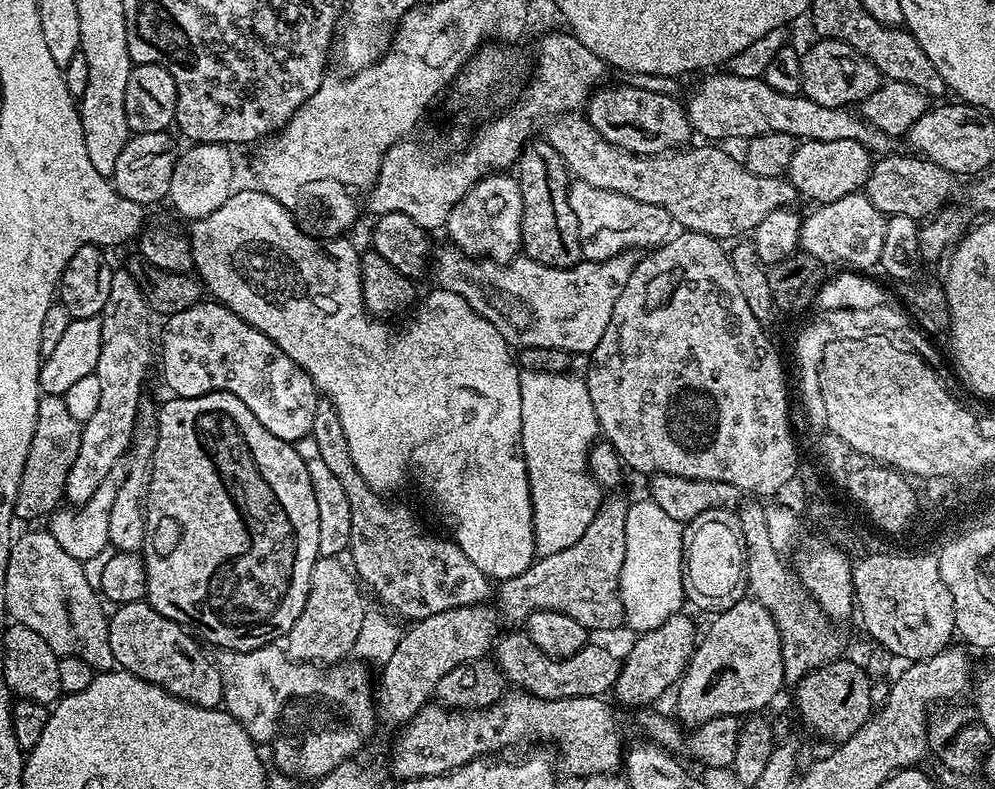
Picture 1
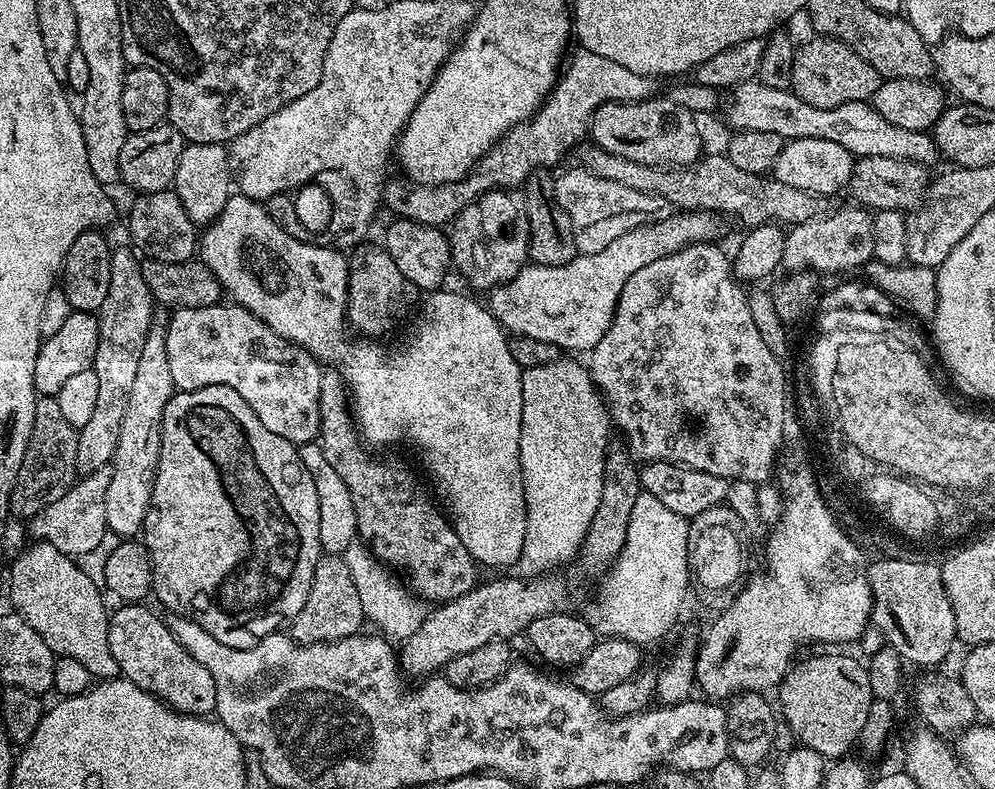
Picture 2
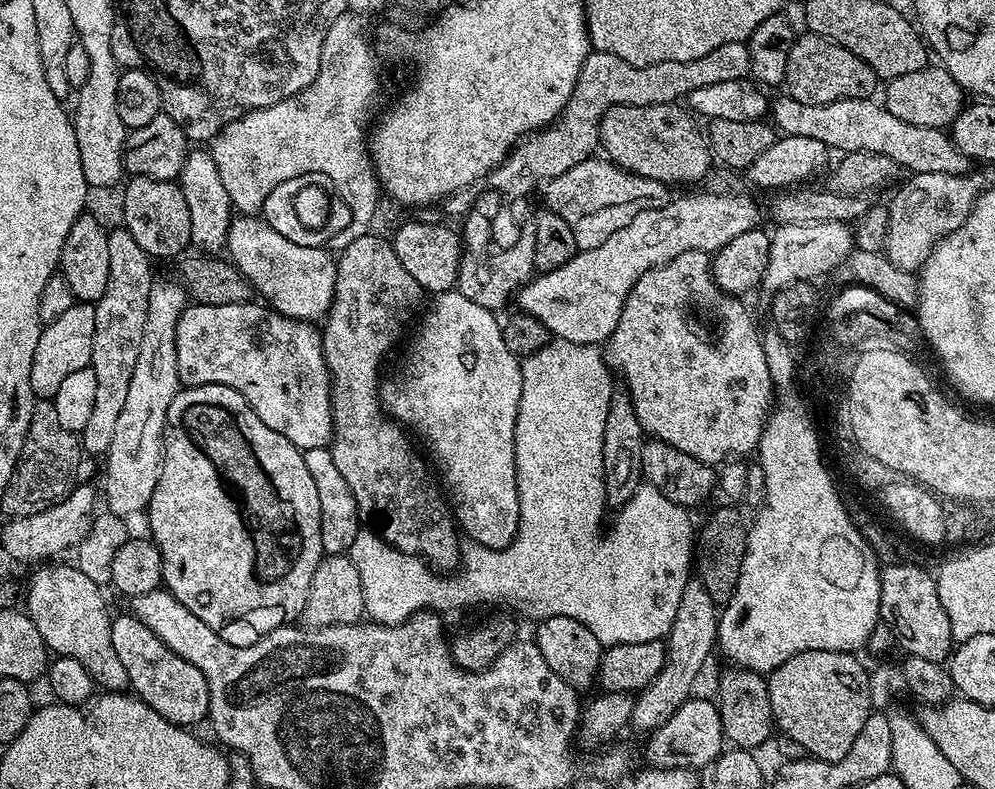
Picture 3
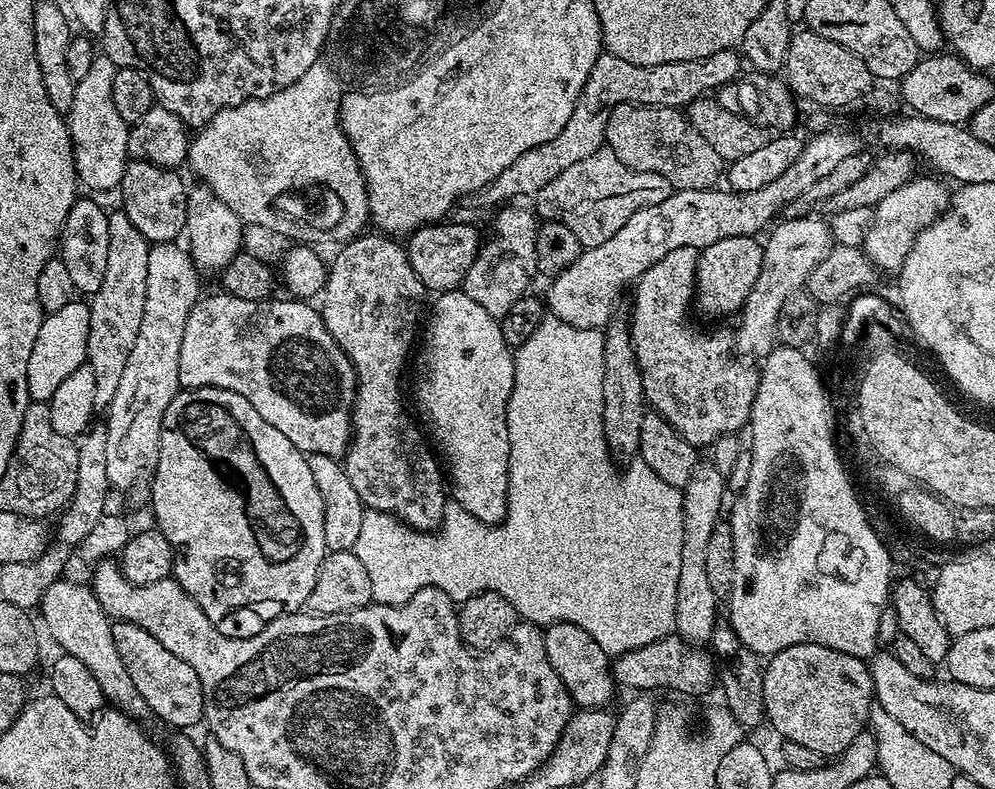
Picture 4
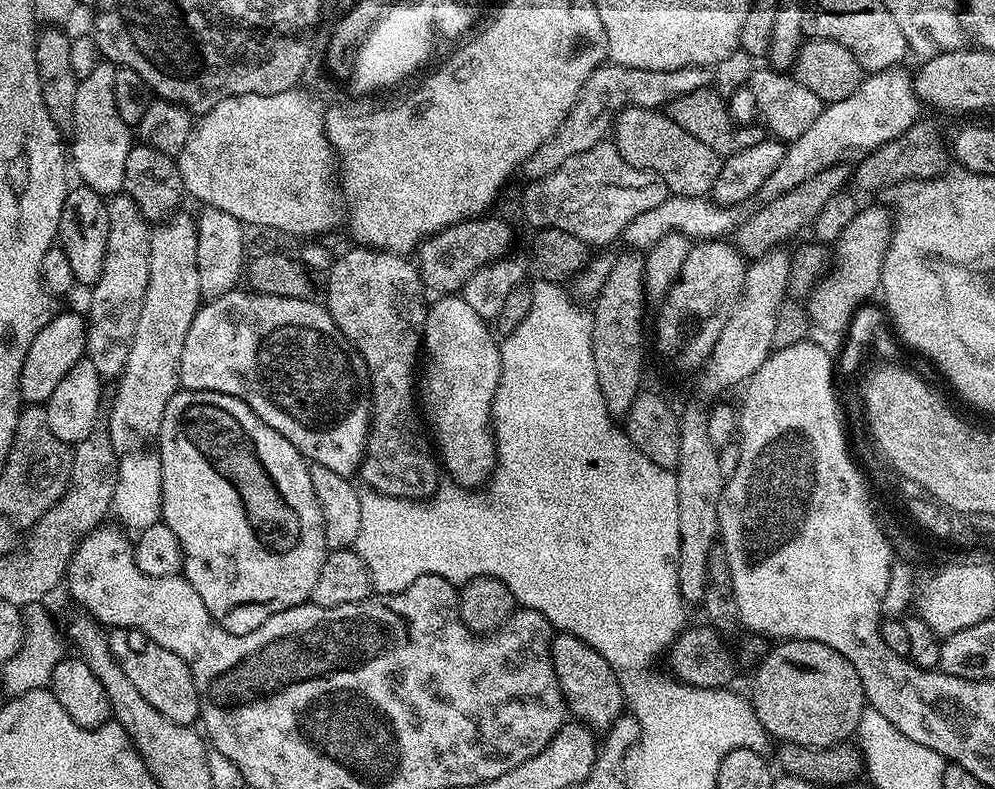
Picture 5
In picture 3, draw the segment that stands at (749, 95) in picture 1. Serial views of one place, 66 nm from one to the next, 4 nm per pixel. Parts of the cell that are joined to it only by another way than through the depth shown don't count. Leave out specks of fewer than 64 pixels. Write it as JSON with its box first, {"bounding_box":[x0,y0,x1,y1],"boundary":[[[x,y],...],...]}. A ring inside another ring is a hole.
{"bounding_box":[770,94,970,174],"boundary":[[[781,94],[770,104],[770,120],[785,136],[798,138],[814,138],[814,142],[822,142],[829,150],[837,153],[873,152],[886,154],[901,169],[915,174],[958,174],[969,171],[970,161],[962,150],[952,141],[945,129],[930,126],[910,126],[910,122],[902,122],[895,114],[884,107],[883,103],[869,98],[846,98],[829,104],[811,104],[798,102],[792,96]]]}

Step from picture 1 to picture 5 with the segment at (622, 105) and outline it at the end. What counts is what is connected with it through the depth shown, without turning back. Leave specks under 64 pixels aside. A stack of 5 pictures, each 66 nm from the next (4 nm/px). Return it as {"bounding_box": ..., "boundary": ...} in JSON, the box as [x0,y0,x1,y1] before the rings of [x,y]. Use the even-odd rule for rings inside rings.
{"bounding_box":[614,108,722,197],"boundary":[[[623,108],[614,121],[614,136],[615,132],[614,143],[618,154],[622,154],[622,158],[626,158],[626,162],[630,162],[630,166],[658,174],[662,178],[662,182],[666,182],[671,195],[707,197],[711,193],[720,173],[722,157],[714,150],[710,150],[710,146],[706,146],[706,142],[698,142],[698,138],[694,138],[694,134],[682,130],[682,126],[678,126],[678,122],[674,122],[668,117],[667,111],[654,108]]]}

